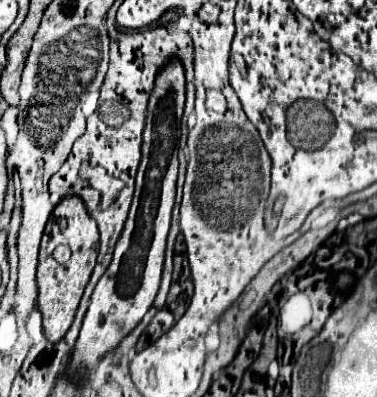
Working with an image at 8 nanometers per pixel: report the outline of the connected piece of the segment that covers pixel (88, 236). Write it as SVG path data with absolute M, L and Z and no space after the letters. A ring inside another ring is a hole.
M67 197L55 207L45 227L41 249L39 249L39 265L37 265L37 289L39 289L37 307L43 315L43 333L49 343L61 341L61 337L65 337L65 333L69 331L69 325L73 323L79 301L83 297L83 289L93 273L97 249L99 249L97 223L89 217L89 213L85 213L85 205L81 205L77 197ZM61 243L69 245L71 249L71 259L63 265L59 265L53 259L53 249Z

